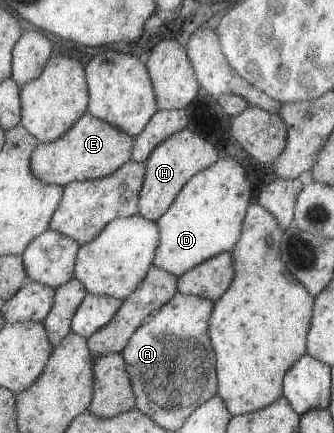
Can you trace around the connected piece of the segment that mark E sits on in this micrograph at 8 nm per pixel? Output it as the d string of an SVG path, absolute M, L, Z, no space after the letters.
M85 112L63 136L56 138L53 142L39 141L32 153L30 166L37 178L46 183L63 187L73 181L93 180L111 174L124 162L131 160L133 147L134 137L130 137L116 126L94 117L89 112Z

